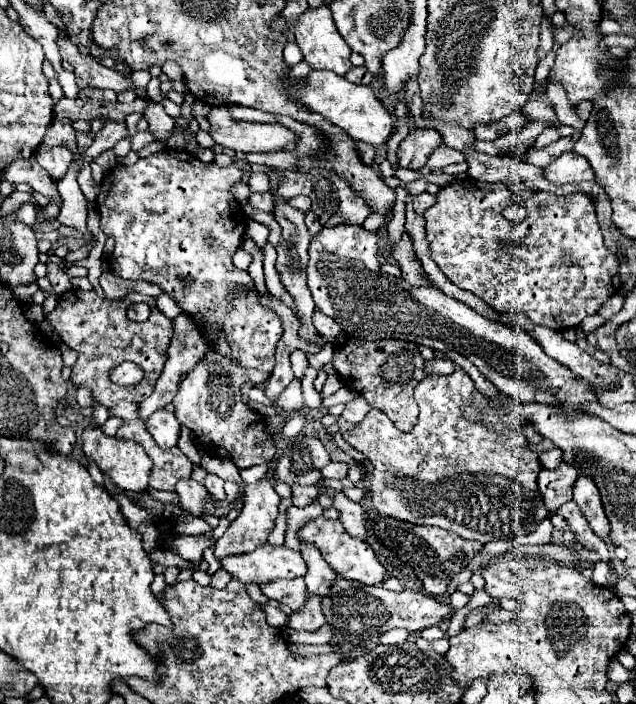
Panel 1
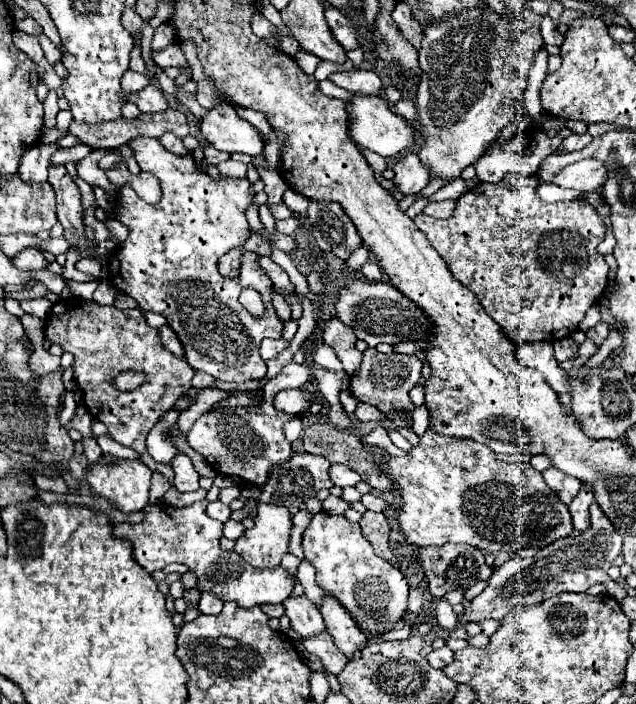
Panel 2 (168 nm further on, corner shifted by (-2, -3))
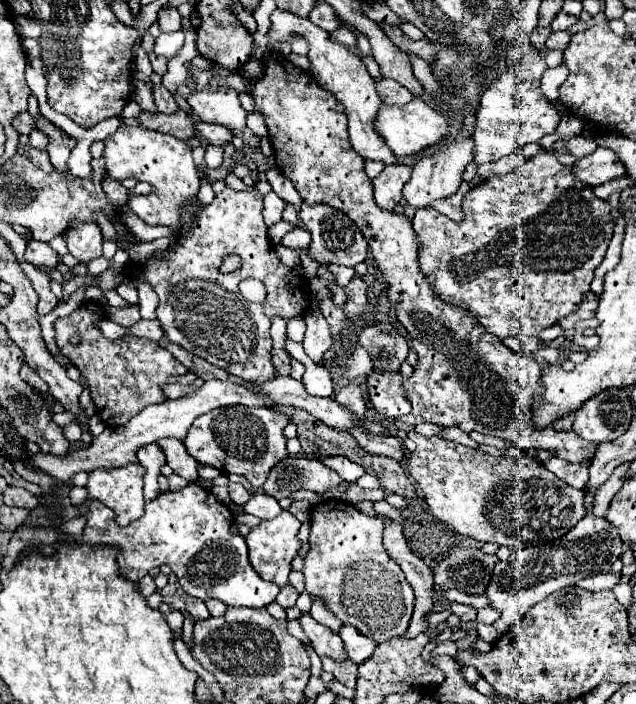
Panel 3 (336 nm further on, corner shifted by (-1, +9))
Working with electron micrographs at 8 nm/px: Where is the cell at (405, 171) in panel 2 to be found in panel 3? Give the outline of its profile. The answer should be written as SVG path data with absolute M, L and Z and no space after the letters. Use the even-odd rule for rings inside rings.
M396 164L396 166L386 166L374 180L374 200L382 210L394 210L394 206L402 198L402 188L406 180L410 180L412 168Z

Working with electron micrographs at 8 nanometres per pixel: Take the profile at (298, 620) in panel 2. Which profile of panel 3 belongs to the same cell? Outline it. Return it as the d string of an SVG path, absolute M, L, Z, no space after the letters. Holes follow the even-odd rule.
M310 614L300 616L300 626L304 628L306 636L312 640L312 648L320 658L332 658L336 662L346 662L346 650L338 634L334 634L330 628L318 624Z

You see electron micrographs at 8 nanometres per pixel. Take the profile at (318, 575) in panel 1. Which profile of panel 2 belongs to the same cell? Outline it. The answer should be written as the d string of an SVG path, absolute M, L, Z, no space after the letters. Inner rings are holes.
M323 594L319 612L325 620L327 632L333 636L335 646L345 656L351 656L357 650L357 646L367 640L367 636L363 636L363 632L359 632L359 626L355 624L351 614L337 600L333 600L333 596Z

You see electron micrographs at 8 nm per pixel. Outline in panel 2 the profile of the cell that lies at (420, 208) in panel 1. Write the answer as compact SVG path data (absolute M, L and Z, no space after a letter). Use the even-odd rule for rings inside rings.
M443 200L443 202L429 202L423 208L423 214L433 216L433 218L449 218L453 214L455 200Z

